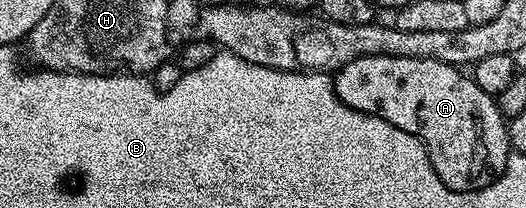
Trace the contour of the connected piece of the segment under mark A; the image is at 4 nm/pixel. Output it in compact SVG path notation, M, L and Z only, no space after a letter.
M363 56L354 58L334 76L336 96L347 108L355 112L365 112L377 116L406 134L419 136L423 142L433 170L450 190L455 192L477 192L479 188L490 186L504 173L510 155L508 125L506 117L500 113L495 99L483 92L472 81L471 75L464 76L459 67L443 64L437 60L422 58L402 58L401 56Z

